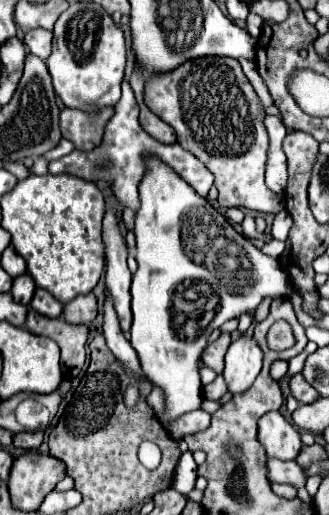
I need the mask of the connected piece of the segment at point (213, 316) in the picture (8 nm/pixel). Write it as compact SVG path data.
M148 158L146 176L140 182L140 210L136 214L136 262L138 270L132 278L132 338L130 344L138 354L144 376L162 390L164 410L160 422L168 428L178 416L198 410L204 402L198 362L214 328L244 312L256 310L262 298L280 298L292 292L288 272L276 258L262 254L250 240L238 234L228 220L214 210L206 198L198 198L164 162Z

